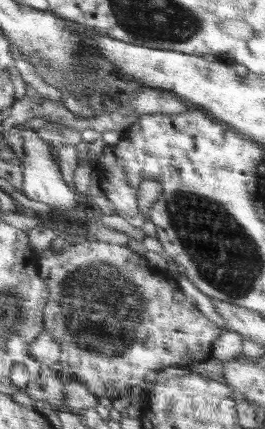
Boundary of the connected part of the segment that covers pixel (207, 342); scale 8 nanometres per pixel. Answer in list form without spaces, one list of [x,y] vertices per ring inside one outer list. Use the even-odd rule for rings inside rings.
[[[151,234],[143,237],[141,241],[131,240],[128,246],[121,248],[120,246],[113,246],[112,244],[85,241],[83,239],[73,239],[65,248],[61,248],[53,255],[47,255],[37,260],[39,268],[39,276],[45,282],[45,286],[49,288],[49,297],[47,303],[43,307],[43,331],[47,331],[53,339],[57,340],[61,348],[61,355],[59,363],[63,366],[63,370],[68,371],[75,377],[74,381],[83,383],[89,390],[89,393],[96,395],[99,398],[107,397],[111,401],[119,399],[119,397],[128,397],[131,389],[134,386],[142,387],[145,382],[145,377],[151,371],[157,372],[160,369],[171,366],[188,367],[207,358],[211,357],[213,351],[213,342],[220,336],[223,329],[219,328],[214,322],[211,322],[203,313],[183,295],[181,287],[177,280],[174,280],[171,275],[167,273],[167,262],[161,259],[163,249],[161,243],[157,239],[151,239]],[[147,253],[157,253],[157,265],[152,265],[145,259],[144,255]]]

